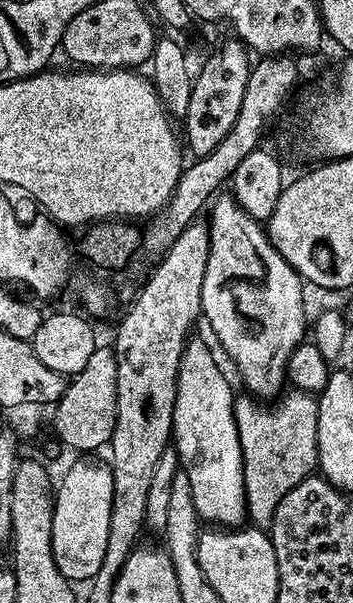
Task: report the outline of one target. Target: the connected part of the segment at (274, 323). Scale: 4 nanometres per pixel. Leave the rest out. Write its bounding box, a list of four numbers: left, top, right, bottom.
[202,193,306,400]

